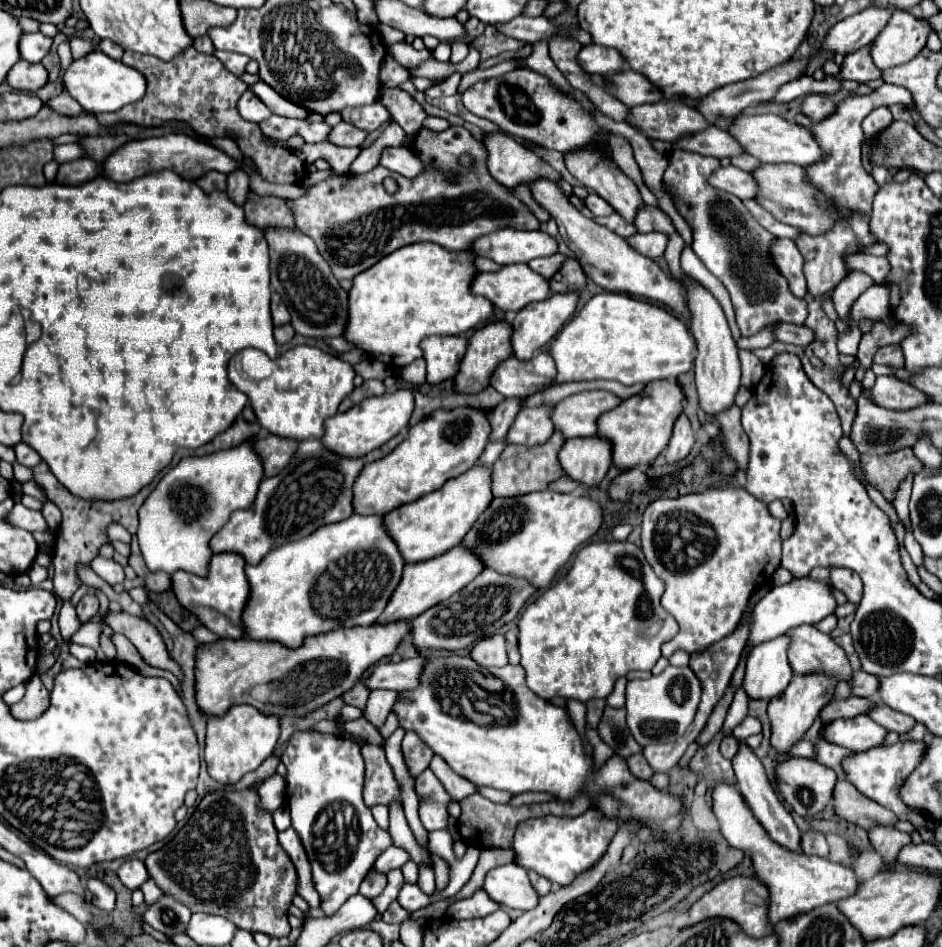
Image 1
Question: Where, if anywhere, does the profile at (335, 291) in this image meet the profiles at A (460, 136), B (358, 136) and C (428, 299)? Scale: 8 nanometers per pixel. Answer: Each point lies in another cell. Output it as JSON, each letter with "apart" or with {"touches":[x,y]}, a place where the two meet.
{"A":{"touches":[318,252]},"B":"apart","C":{"touches":[347,314]}}

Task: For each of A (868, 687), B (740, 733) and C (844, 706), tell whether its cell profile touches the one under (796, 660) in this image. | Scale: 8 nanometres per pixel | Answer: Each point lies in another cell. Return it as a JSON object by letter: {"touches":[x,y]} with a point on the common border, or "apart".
{"A":{"touches":[850,683]},"B":"apart","C":{"touches":[843,697]}}

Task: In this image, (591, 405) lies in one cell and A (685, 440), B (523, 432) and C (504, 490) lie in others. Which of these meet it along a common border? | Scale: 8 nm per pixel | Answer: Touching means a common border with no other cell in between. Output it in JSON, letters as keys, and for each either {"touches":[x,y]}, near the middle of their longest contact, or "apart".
{"A":"apart","B":{"touches":[551,417]},"C":{"touches":[561,432]}}

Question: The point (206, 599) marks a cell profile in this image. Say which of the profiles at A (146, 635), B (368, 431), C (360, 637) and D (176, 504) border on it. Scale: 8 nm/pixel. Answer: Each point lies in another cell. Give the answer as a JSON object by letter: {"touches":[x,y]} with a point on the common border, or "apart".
{"A":"apart","B":"apart","C":{"touches":[232,639]},"D":{"touches":[195,573]}}

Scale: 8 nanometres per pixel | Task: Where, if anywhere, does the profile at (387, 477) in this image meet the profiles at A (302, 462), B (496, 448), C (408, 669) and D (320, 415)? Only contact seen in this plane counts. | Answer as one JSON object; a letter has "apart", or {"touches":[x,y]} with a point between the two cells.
{"A":{"touches":[353,488]},"B":{"touches":[483,451]},"C":"apart","D":"apart"}

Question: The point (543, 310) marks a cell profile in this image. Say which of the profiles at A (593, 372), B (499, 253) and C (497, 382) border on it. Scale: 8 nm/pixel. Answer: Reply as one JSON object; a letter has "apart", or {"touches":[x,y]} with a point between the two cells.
{"A":{"touches":[559,331]},"B":"apart","C":{"touches":[531,357]}}

